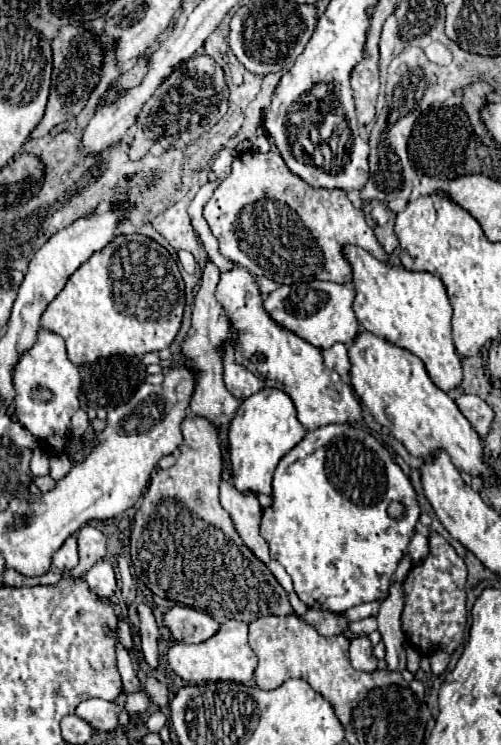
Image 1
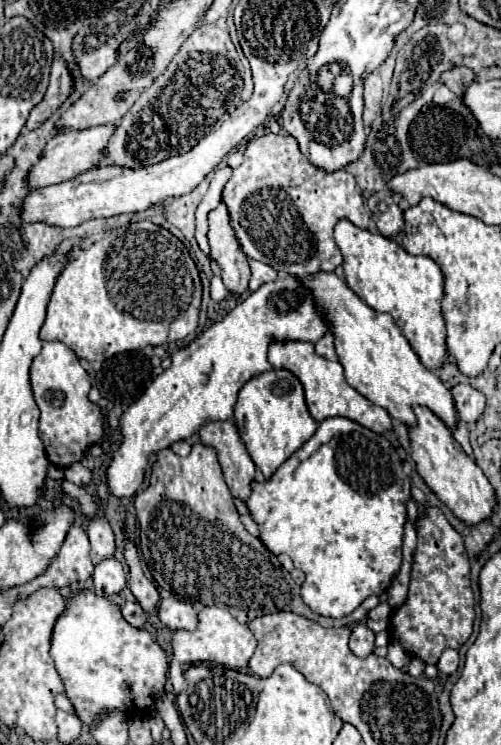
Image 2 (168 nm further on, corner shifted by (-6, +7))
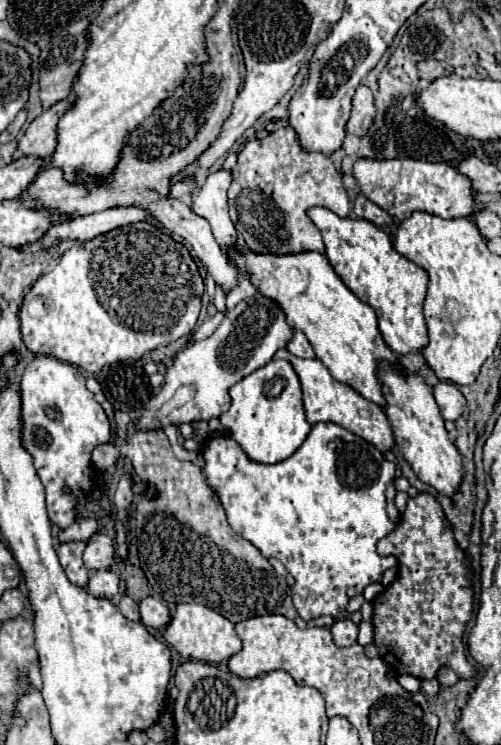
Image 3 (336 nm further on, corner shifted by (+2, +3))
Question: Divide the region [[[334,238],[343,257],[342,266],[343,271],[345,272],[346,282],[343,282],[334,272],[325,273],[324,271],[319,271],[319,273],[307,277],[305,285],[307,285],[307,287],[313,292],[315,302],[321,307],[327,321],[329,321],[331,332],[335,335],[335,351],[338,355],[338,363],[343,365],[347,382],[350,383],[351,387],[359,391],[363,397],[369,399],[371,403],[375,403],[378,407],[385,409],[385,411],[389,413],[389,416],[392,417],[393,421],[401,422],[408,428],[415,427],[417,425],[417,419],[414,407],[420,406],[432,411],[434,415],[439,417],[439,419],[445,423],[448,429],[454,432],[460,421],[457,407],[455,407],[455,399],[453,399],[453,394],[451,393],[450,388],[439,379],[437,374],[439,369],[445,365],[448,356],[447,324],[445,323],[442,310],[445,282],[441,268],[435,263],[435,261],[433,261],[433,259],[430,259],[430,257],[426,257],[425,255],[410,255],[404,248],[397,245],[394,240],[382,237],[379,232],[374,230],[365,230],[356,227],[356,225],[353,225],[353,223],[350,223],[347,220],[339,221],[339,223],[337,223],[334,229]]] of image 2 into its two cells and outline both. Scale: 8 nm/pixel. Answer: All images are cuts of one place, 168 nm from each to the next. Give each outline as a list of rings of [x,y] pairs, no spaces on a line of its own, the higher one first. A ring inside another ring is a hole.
[[[347,220],[337,223],[334,238],[341,250],[349,289],[370,309],[391,315],[421,363],[438,373],[448,356],[447,324],[442,310],[445,282],[439,265],[425,255],[410,255],[394,240],[374,230],[356,227]]]
[[[319,271],[319,273],[307,277],[305,285],[313,292],[315,302],[321,307],[327,321],[329,321],[331,332],[335,335],[335,351],[338,355],[338,363],[343,365],[345,378],[351,387],[359,391],[371,403],[385,409],[393,421],[401,422],[408,428],[417,425],[414,407],[420,406],[432,411],[452,432],[457,429],[460,420],[450,388],[439,379],[436,372],[427,369],[421,363],[419,355],[415,353],[411,343],[403,335],[403,331],[397,327],[391,315],[370,309],[334,272]]]

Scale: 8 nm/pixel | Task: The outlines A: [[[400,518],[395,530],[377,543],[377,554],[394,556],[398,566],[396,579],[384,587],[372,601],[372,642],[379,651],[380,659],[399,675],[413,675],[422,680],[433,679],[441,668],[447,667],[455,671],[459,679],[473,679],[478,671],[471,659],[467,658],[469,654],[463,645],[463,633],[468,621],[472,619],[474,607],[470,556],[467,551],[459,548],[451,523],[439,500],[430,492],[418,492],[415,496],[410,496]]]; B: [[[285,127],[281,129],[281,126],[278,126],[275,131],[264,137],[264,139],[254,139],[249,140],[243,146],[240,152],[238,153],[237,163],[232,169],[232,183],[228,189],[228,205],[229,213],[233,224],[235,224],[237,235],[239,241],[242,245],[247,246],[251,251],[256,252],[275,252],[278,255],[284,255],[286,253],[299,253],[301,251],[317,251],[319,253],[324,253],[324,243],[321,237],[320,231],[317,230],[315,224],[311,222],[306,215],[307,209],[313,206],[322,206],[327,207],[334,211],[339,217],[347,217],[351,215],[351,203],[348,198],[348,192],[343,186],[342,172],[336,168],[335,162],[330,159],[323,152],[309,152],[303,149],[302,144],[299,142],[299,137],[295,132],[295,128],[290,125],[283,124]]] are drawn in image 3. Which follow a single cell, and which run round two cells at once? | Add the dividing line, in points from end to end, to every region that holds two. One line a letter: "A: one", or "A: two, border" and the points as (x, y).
A: one
B: one

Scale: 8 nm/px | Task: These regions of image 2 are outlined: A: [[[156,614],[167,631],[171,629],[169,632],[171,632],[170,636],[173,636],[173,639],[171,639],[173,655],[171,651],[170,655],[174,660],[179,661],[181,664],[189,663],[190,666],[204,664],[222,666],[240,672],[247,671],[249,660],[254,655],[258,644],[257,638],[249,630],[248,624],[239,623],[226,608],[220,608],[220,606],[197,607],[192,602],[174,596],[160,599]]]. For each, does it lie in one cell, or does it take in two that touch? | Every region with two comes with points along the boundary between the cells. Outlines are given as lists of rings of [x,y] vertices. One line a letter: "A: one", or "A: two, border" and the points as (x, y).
A: two, border (199, 607), (197, 610), (198, 623), (194, 629), (177, 629), (171, 633)

